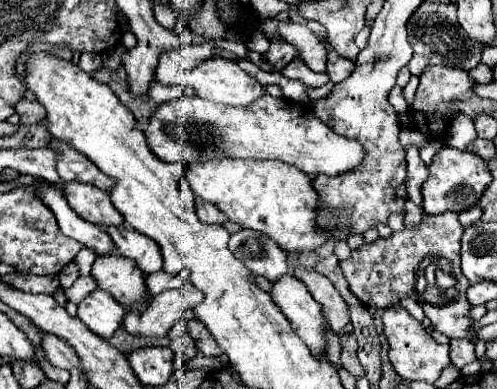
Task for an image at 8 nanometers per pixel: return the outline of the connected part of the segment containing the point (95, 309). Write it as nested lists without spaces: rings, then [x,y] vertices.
[[[96,288],[78,304],[78,318],[100,338],[108,340],[114,330],[120,328],[120,322],[126,314],[126,308],[112,298],[106,290]]]

